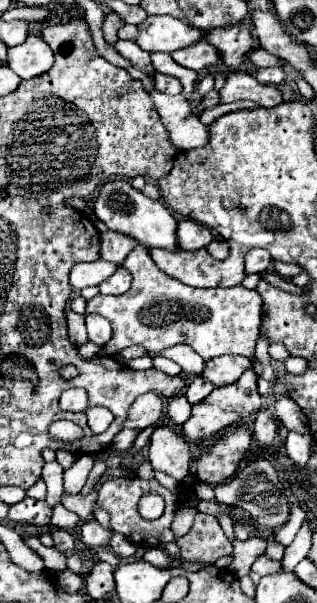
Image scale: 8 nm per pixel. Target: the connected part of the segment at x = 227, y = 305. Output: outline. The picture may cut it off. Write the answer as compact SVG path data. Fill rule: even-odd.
M137 245L125 259L123 267L133 275L131 289L119 297L97 295L87 301L87 313L103 315L113 325L113 335L109 339L109 355L117 351L139 345L147 349L147 353L159 353L171 345L183 341L191 345L205 361L231 353L253 357L255 343L261 325L261 295L253 289L245 289L243 285L221 289L201 289L181 283L179 279L161 271L147 247Z

